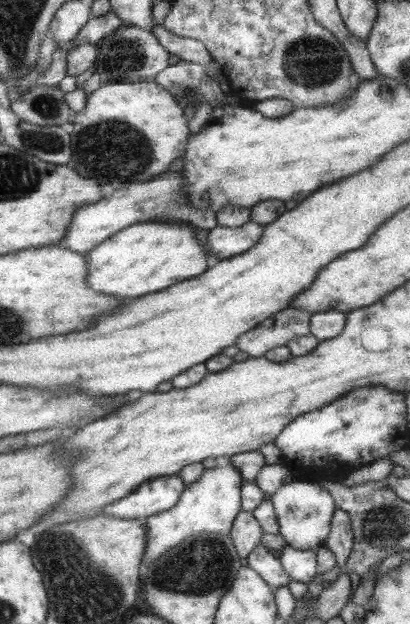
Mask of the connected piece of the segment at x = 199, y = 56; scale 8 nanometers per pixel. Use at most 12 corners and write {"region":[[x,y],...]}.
{"region":[[162,25],[154,33],[180,60],[205,67],[214,62],[205,44],[178,37]]}

